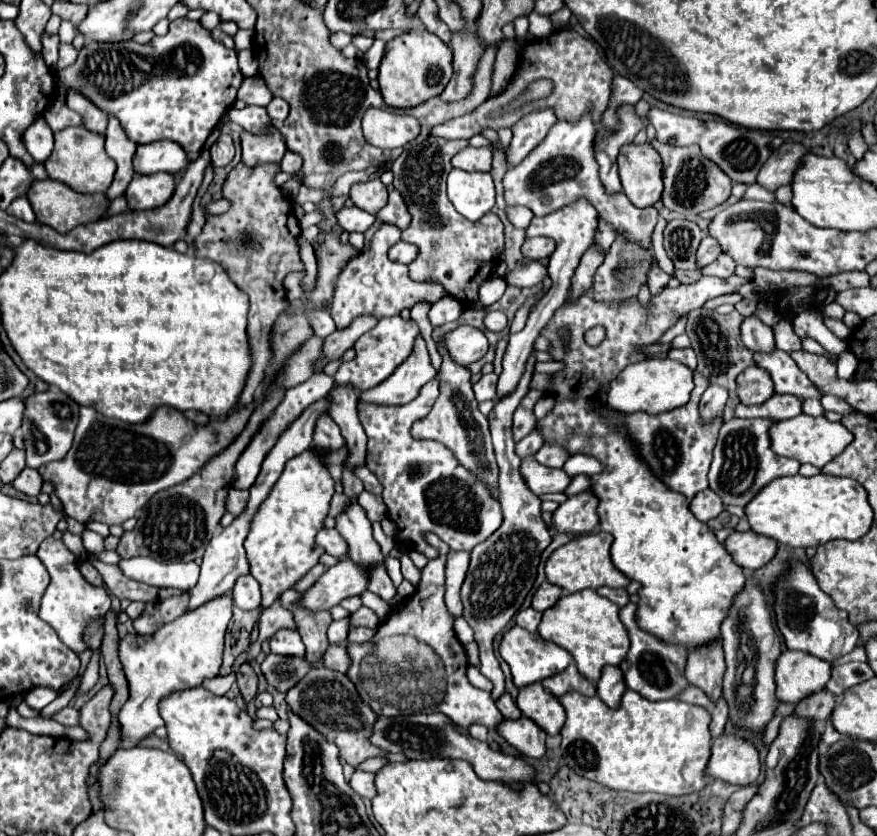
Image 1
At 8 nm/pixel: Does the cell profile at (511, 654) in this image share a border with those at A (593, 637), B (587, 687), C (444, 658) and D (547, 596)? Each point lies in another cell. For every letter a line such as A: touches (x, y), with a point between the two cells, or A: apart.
A: touches (557, 645)
B: touches (558, 672)
C: apart
D: apart

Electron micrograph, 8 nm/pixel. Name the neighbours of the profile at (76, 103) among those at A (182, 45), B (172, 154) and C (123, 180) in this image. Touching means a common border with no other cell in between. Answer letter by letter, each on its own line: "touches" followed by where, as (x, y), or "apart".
A: touches (89, 99)
B: apart
C: touches (107, 123)

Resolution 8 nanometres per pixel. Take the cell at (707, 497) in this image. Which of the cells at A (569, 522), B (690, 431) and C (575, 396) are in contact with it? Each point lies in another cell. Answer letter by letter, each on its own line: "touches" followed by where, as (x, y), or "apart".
A: apart
B: touches (698, 492)
C: touches (694, 514)

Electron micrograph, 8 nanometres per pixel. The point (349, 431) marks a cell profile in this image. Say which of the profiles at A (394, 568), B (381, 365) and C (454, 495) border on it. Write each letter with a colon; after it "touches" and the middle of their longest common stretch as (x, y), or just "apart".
A: apart
B: touches (349, 383)
C: touches (364, 432)

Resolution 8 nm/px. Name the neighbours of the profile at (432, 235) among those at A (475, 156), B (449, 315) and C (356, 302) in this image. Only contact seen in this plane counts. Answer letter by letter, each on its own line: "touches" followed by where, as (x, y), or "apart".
A: touches (456, 154)
B: touches (458, 299)
C: touches (426, 279)

